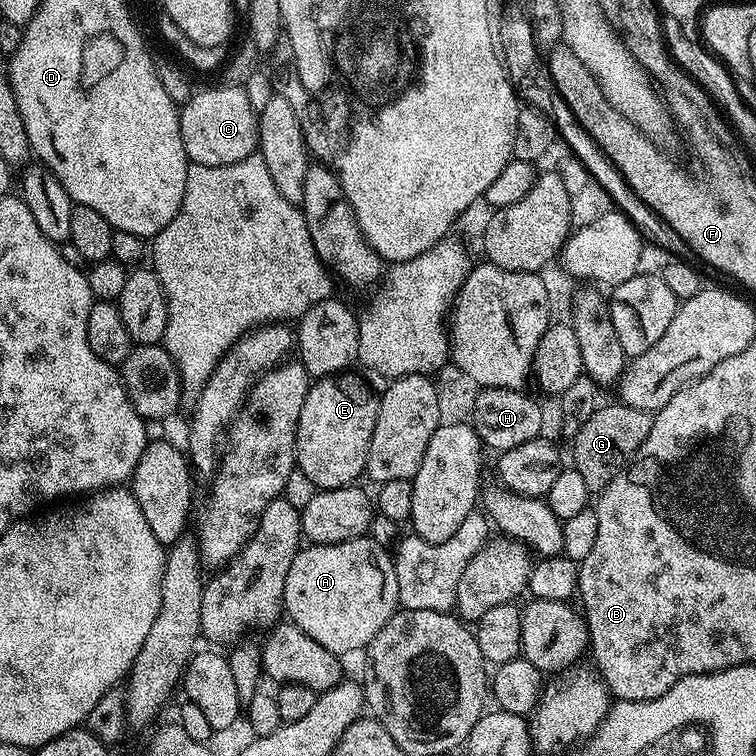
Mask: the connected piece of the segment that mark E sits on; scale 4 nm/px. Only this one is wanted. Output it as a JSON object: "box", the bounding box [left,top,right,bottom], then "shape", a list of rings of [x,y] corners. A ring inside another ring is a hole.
{"box":[296,370,380,490],"shape":[[[345,370],[336,373],[335,376],[319,377],[309,387],[306,394],[306,402],[302,402],[302,414],[298,418],[298,434],[296,435],[296,467],[302,474],[306,474],[306,478],[310,478],[310,482],[316,484],[317,489],[323,490],[326,488],[347,488],[355,485],[359,476],[363,477],[366,472],[366,458],[370,450],[370,438],[374,434],[374,422],[378,422],[378,406],[380,405],[380,398],[377,389],[372,389],[366,381],[360,376],[355,376],[355,371]]]}

